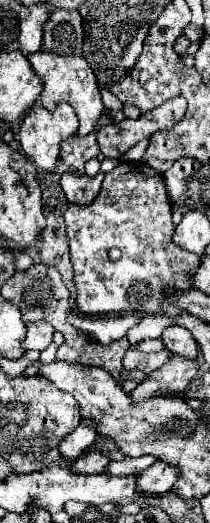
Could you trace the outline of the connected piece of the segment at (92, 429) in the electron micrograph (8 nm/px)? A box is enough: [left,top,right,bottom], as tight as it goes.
[62,419,98,459]

